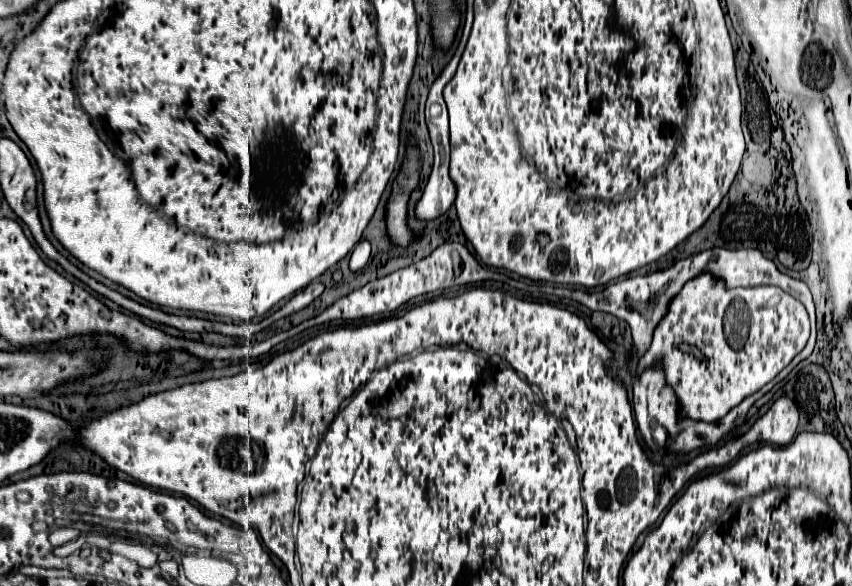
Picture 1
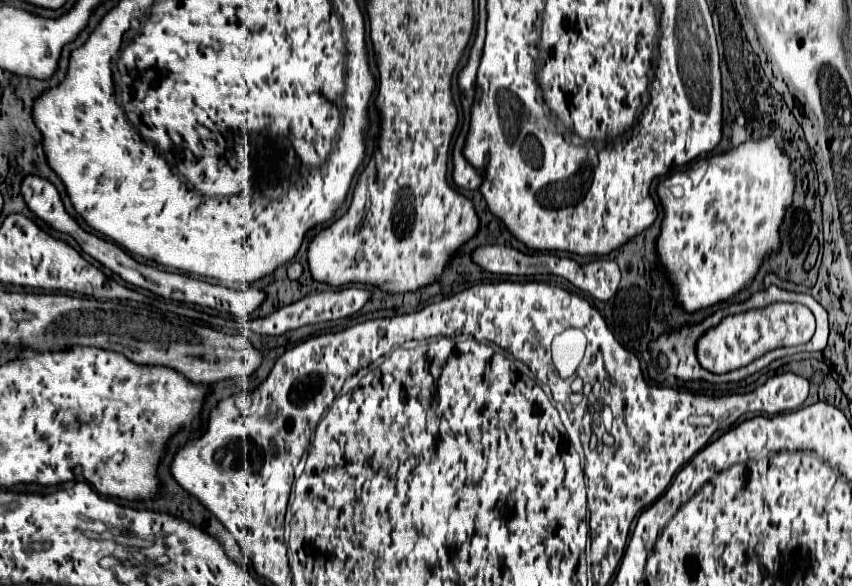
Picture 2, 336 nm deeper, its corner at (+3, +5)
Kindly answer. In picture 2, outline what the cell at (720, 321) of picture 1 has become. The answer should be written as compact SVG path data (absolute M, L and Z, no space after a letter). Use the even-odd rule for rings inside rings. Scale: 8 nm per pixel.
M773 302L759 310L749 310L741 314L725 316L719 326L709 328L697 340L697 360L701 368L709 370L711 374L727 374L739 368L745 368L753 360L765 356L769 350L781 346L799 346L811 340L815 332L815 318L809 314L807 306L791 304L791 302Z

